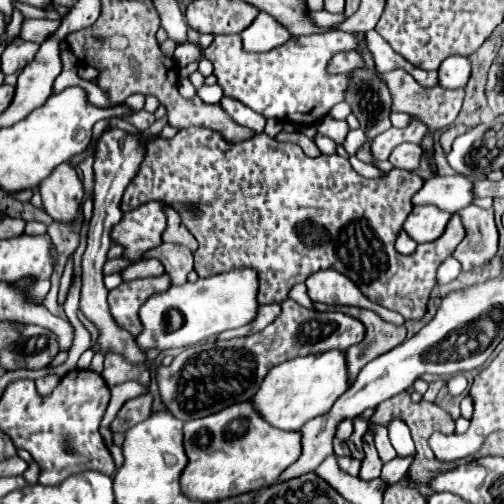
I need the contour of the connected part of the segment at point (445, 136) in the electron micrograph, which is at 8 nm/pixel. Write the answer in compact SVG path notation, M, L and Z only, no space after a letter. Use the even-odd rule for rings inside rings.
M451 126L449 130L445 130L445 132L441 134L441 138L439 138L439 142L441 142L443 150L445 150L445 152L449 152L449 148L451 148L451 144L453 144L453 140L455 140L459 134L463 134L465 130L467 130L465 126Z

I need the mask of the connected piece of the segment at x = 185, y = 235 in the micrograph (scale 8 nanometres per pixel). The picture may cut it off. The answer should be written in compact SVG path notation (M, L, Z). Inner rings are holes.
M171 214L167 218L167 228L165 228L165 234L163 234L163 242L175 242L175 244L183 244L183 246L187 246L191 250L197 250L197 240L185 228L179 214Z

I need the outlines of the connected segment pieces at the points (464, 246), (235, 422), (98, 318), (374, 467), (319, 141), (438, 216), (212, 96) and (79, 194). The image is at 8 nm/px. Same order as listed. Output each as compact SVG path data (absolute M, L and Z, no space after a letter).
M475 204L457 212L461 216L465 238L453 252L453 256L461 262L463 272L479 268L487 264L497 252L497 228L493 220L493 210L483 210Z
M239 402L207 418L189 420L185 424L185 452L189 464L181 474L183 492L201 502L225 500L271 486L301 456L301 432L279 430L261 418L253 402Z
M113 128L109 132L105 132L99 140L99 146L97 146L97 152L95 152L95 164L93 164L93 170L95 170L95 192L93 192L93 202L95 202L95 208L93 208L93 218L91 218L91 226L89 226L89 240L87 240L87 250L83 254L83 290L81 290L81 304L79 308L83 310L83 314L101 330L101 338L99 338L99 344L105 352L109 352L109 348L113 348L113 352L121 352L123 356L127 356L127 360L133 360L135 362L141 362L143 360L143 352L139 350L139 346L135 344L135 340L127 334L127 332L121 332L117 328L117 324L113 324L113 318L109 316L109 306L107 306L107 288L103 284L103 264L107 260L107 250L111 246L111 228L121 220L121 210L119 210L119 202L121 202L121 196L127 188L127 184L133 180L133 176L137 174L137 168L141 164L141 158L145 156L146 144L151 141L147 140L146 143L142 142L142 133L127 134L125 130L119 130L119 128Z
M365 434L363 436L363 452L365 452L365 458L361 462L361 470L359 470L359 478L361 480L373 480L381 474L381 458L377 456L377 450L375 450L375 444L373 444L373 434Z
M317 133L314 142L318 146L322 154L331 155L336 153L336 143L331 138Z
M413 206L413 212L405 220L403 228L415 242L433 242L445 230L449 218L451 214L437 206Z
M218 84L211 86L203 85L197 90L197 95L208 104L215 104L220 102L223 97L223 90Z
M65 162L41 182L41 198L45 212L61 224L73 226L79 220L83 200L83 184L73 166Z

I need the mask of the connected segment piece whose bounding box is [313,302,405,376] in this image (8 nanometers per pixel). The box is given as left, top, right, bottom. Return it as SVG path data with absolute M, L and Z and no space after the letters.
M313 302L313 306L317 310L339 310L365 324L365 338L347 350L349 372L353 372L353 376L357 376L359 370L367 362L393 350L395 346L399 346L405 340L405 326L389 324L371 310L353 308L353 306L327 306L327 304L319 304L319 302Z

